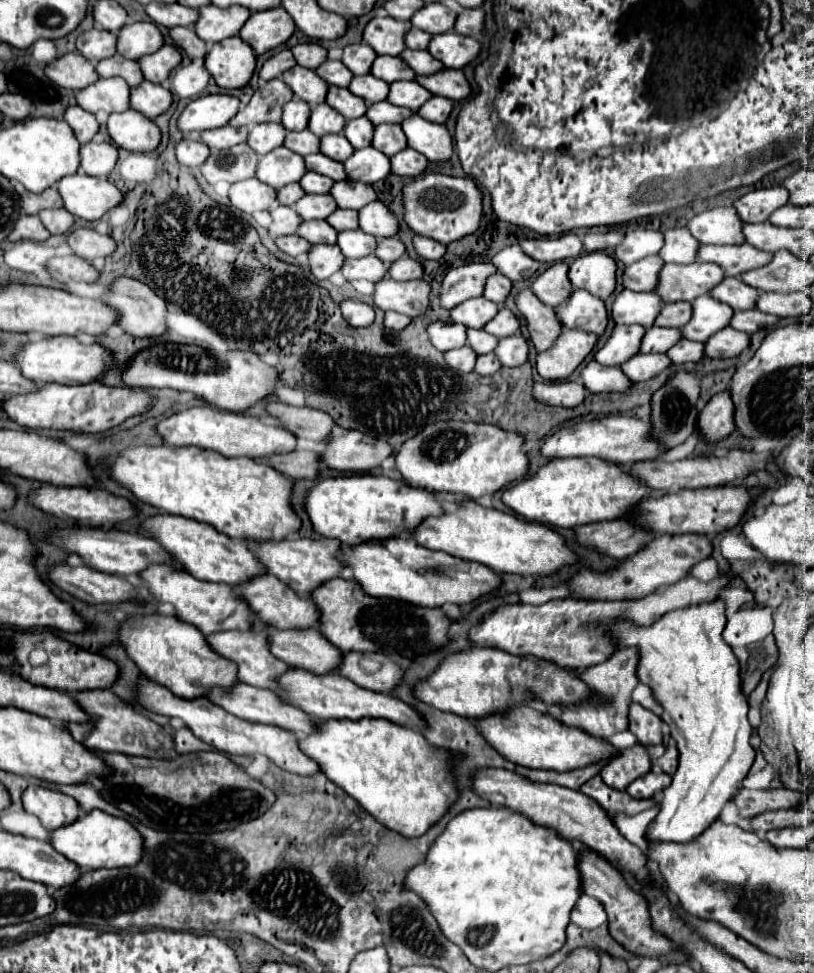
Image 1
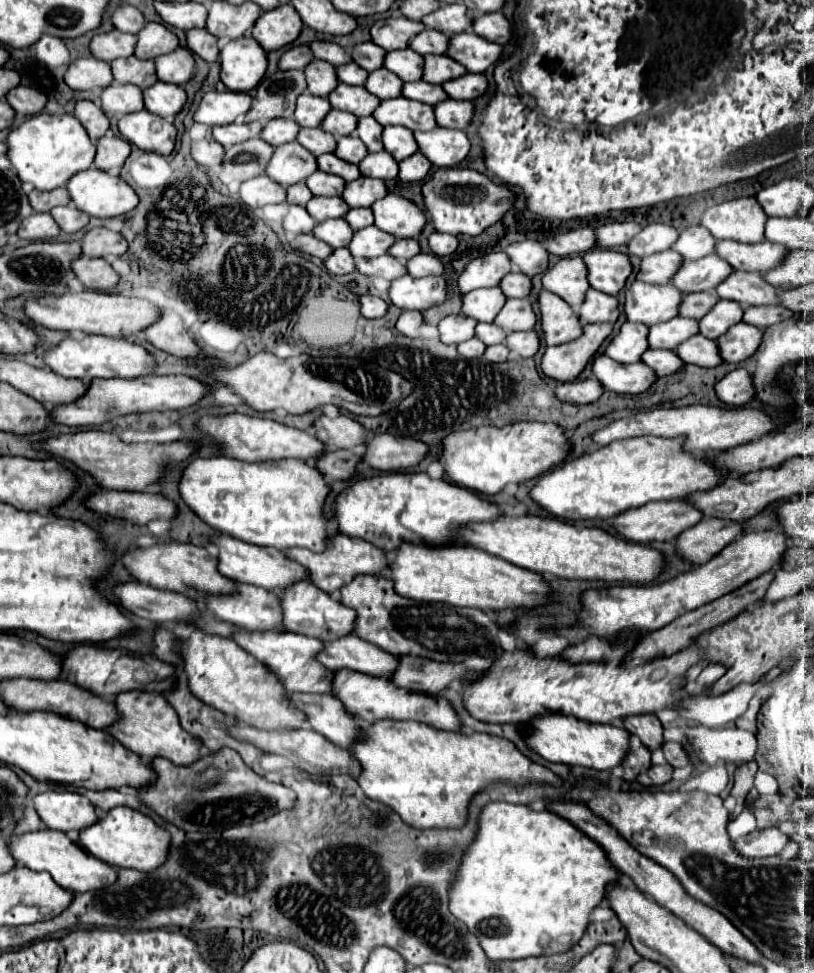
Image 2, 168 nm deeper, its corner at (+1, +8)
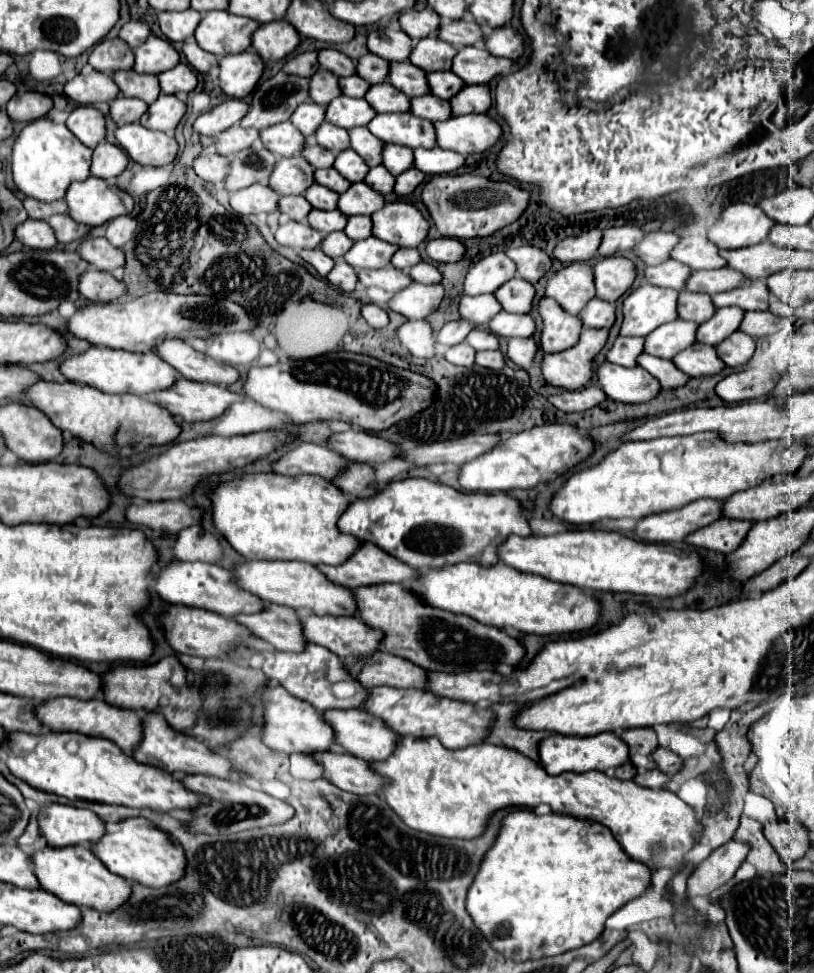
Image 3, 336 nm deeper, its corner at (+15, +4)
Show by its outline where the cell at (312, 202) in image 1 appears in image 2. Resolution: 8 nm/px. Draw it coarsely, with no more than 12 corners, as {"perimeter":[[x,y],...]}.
{"perimeter":[[314,196],[306,210],[316,220],[342,218],[350,208],[342,198]]}

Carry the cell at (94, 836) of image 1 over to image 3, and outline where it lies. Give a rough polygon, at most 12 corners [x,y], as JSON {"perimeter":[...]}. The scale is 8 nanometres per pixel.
{"perimeter":[[146,818],[90,848],[112,874],[148,888],[184,878],[184,848]]}

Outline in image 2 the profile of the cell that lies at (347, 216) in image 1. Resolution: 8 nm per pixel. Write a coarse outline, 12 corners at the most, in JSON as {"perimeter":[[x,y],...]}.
{"perimeter":[[350,208],[344,220],[352,230],[374,224],[370,208]]}

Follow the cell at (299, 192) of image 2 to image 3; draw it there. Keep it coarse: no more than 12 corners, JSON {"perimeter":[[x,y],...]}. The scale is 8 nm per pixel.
{"perimeter":[[282,196],[280,212],[306,222],[312,204],[304,196]]}

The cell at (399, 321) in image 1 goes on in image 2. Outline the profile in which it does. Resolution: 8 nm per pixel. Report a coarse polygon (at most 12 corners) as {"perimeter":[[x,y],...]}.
{"perimeter":[[402,310],[396,328],[410,338],[418,336],[422,314]]}

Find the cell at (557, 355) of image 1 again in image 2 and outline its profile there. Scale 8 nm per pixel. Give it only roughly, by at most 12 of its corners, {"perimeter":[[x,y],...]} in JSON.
{"perimeter":[[586,324],[580,338],[548,346],[542,372],[574,380],[612,324]]}

